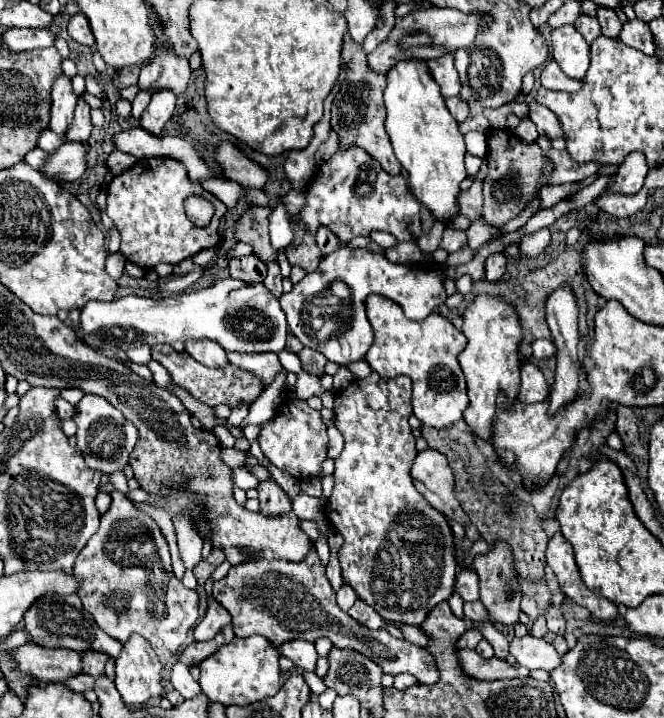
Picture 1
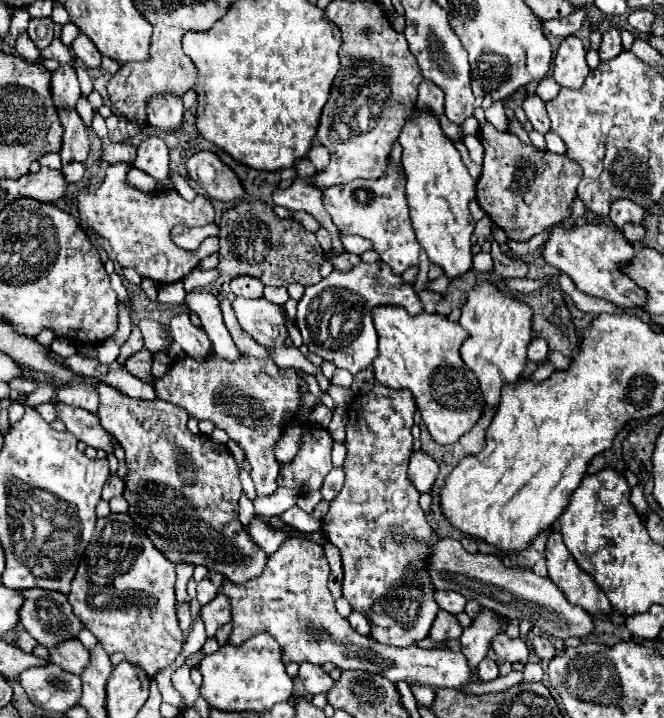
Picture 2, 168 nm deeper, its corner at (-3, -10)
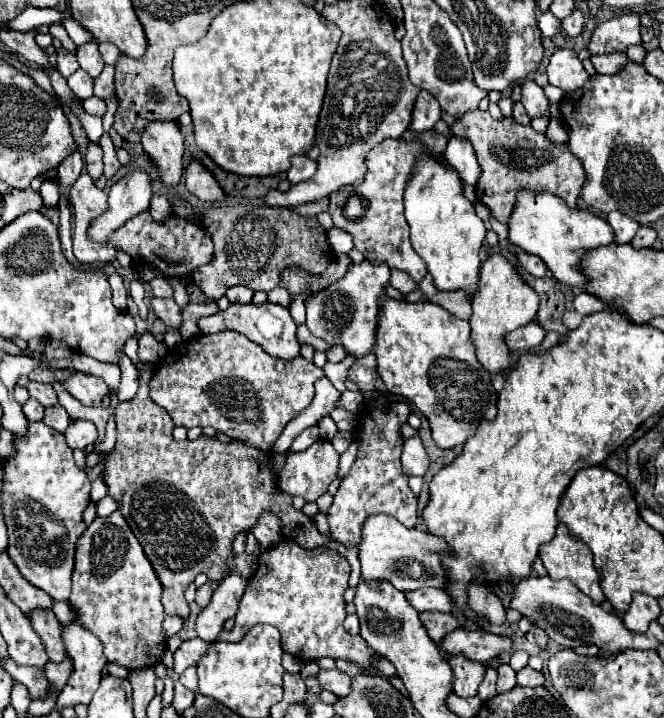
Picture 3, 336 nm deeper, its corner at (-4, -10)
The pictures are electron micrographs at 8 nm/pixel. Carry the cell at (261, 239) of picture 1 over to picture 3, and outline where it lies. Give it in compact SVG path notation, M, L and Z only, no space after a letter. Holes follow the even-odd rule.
M253 203L245 205L233 205L233 207L211 207L205 211L201 225L207 227L207 231L213 235L215 243L215 255L211 263L205 267L193 271L193 283L209 297L219 299L225 295L225 291L231 285L245 283L247 287L253 287L253 291L271 291L281 285L283 271L289 267L299 267L309 273L323 273L333 259L333 251L329 247L329 241L325 237L325 229L321 233L321 225L315 217L301 217L293 209L281 209L281 207L261 207Z

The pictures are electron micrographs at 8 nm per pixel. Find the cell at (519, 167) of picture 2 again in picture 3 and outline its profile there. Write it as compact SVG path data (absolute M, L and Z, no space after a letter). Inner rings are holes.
M469 111L451 125L455 137L469 137L475 147L479 165L483 169L477 183L477 199L491 211L491 217L509 223L515 209L517 193L527 191L547 191L561 197L571 209L577 207L579 191L585 183L585 171L581 161L569 153L567 145L551 143L543 133L533 131L533 127L523 127L513 119L497 121L489 111Z

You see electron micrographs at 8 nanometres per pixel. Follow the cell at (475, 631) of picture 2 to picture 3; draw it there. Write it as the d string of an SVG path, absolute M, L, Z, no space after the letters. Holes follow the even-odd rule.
M461 653L449 657L449 665L453 669L453 691L459 697L477 695L477 687L479 687L481 679L483 679L485 665L473 661L473 659L467 659Z

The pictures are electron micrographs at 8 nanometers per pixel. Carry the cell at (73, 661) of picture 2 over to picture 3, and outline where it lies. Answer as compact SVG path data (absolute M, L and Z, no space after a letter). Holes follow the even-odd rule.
M37 611L37 615L29 615L35 633L41 637L45 651L51 661L61 663L67 659L67 649L63 643L63 625L55 617L53 611Z

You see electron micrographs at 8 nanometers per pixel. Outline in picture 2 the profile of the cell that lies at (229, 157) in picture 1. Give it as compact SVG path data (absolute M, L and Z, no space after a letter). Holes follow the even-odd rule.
M200 151L192 155L186 163L188 177L194 179L212 199L218 201L234 201L244 195L244 187L212 151Z

